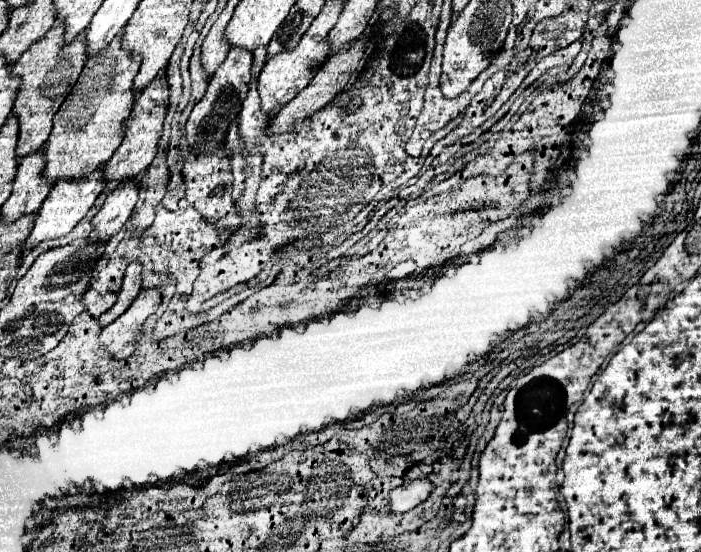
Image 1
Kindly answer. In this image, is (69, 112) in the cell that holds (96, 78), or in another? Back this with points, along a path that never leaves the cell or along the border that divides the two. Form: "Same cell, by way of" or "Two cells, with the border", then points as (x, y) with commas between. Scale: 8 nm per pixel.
Same cell, by way of (82, 93)

